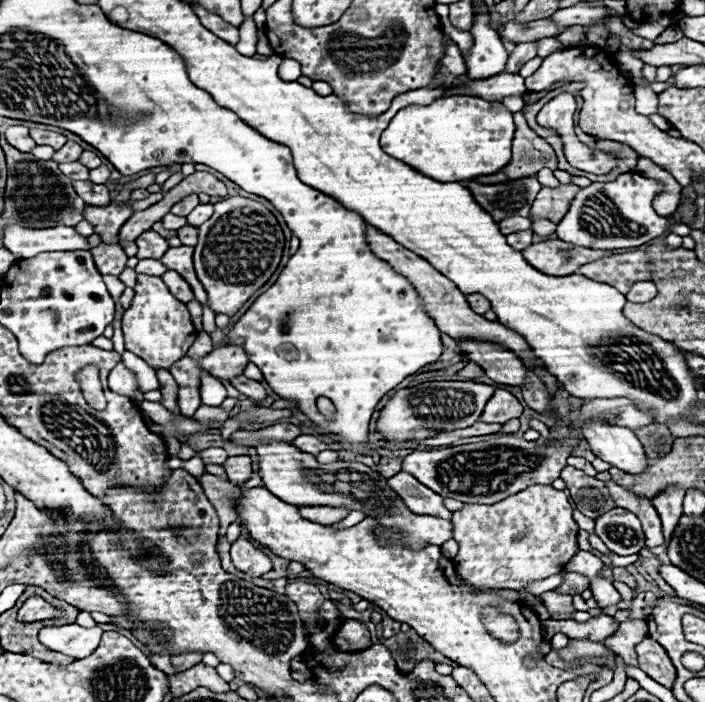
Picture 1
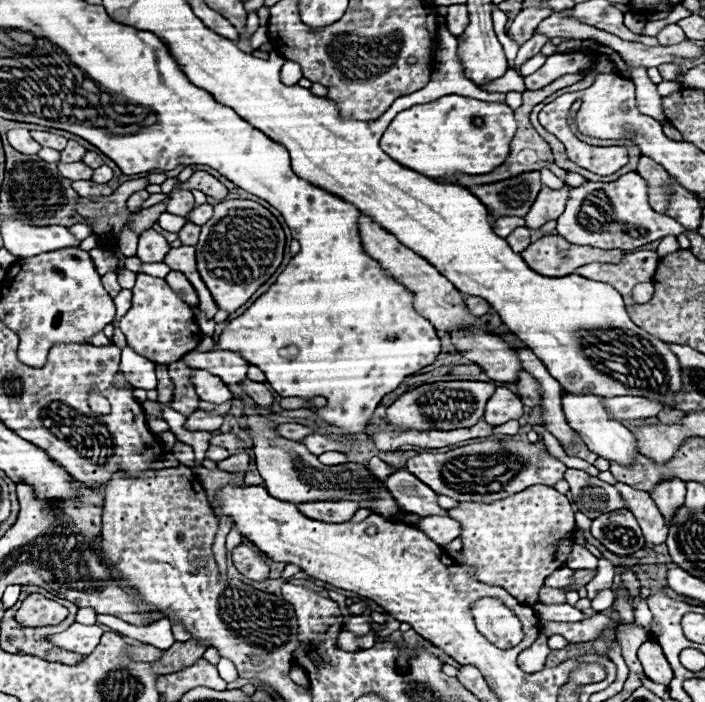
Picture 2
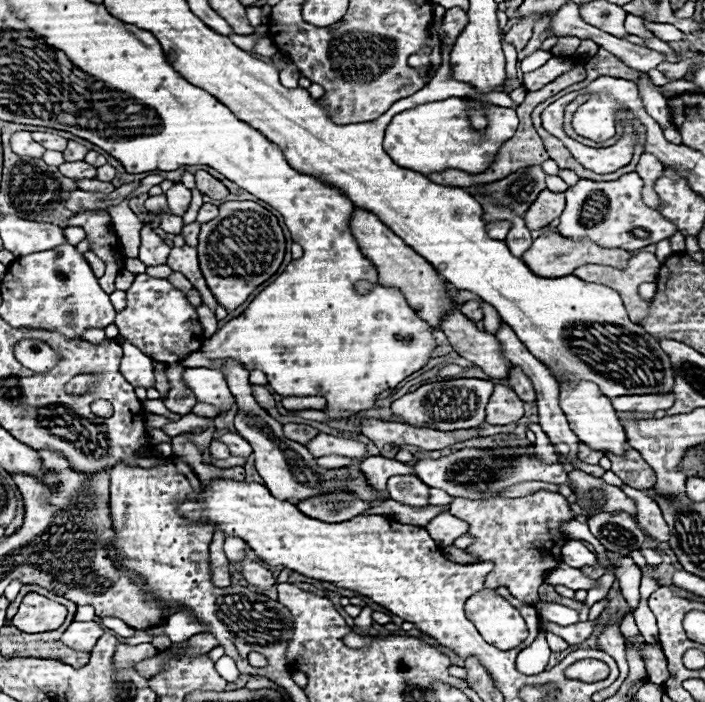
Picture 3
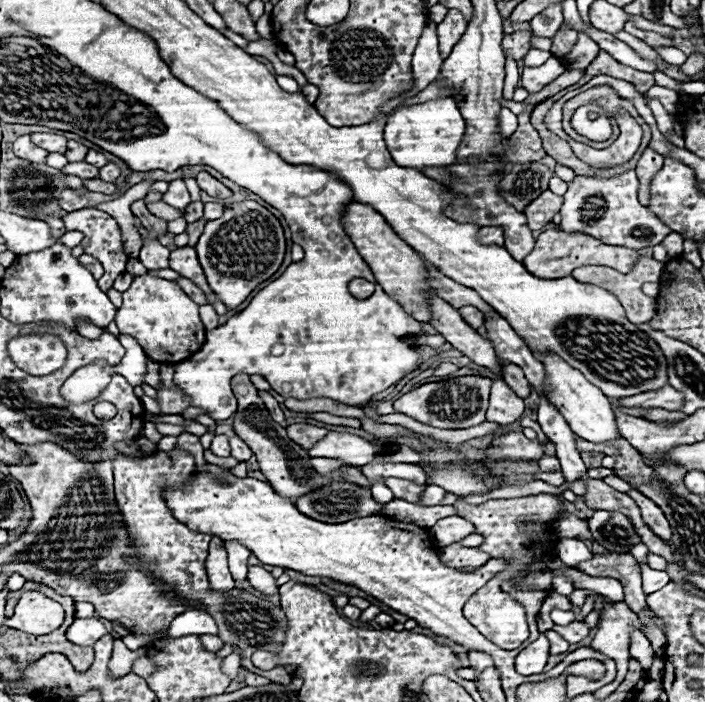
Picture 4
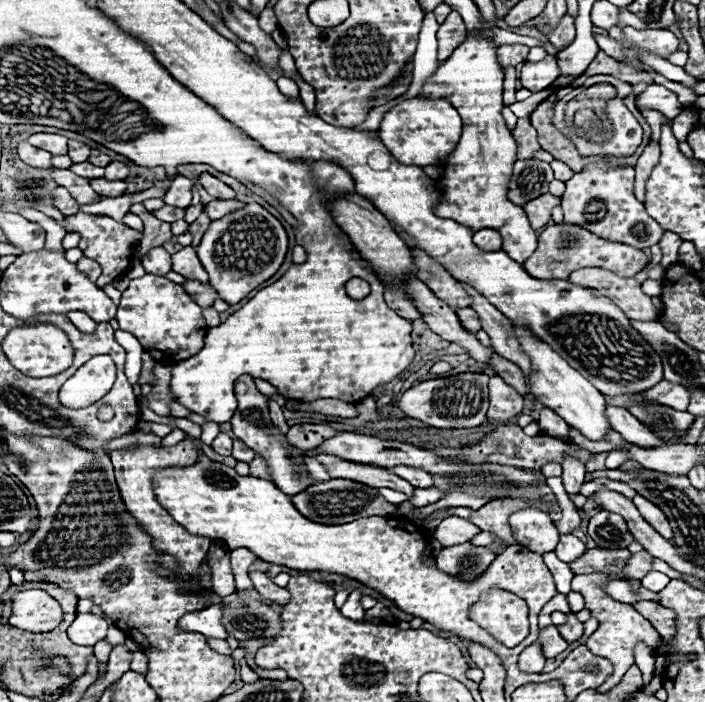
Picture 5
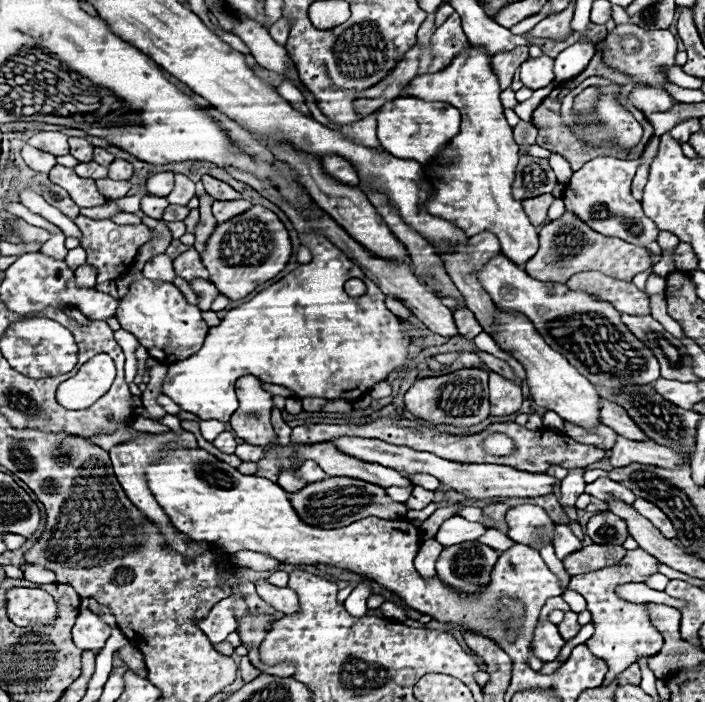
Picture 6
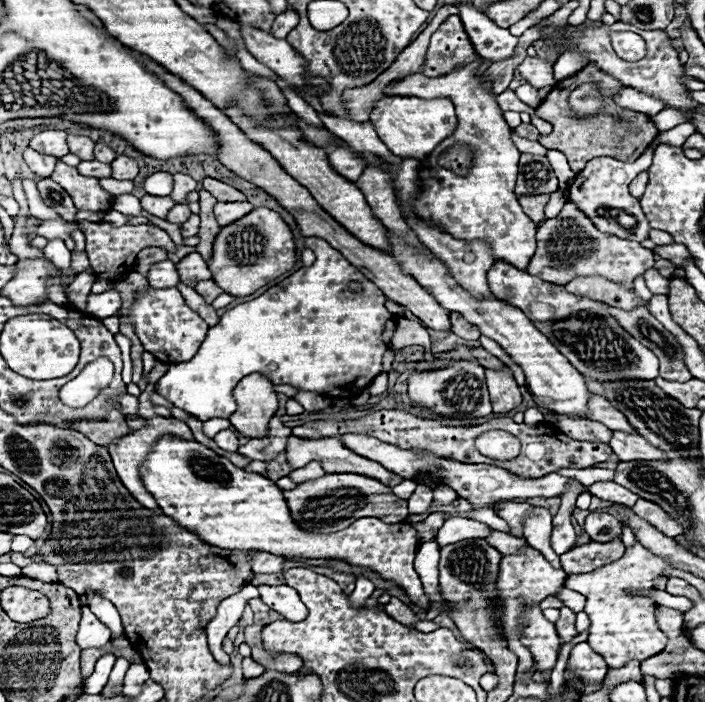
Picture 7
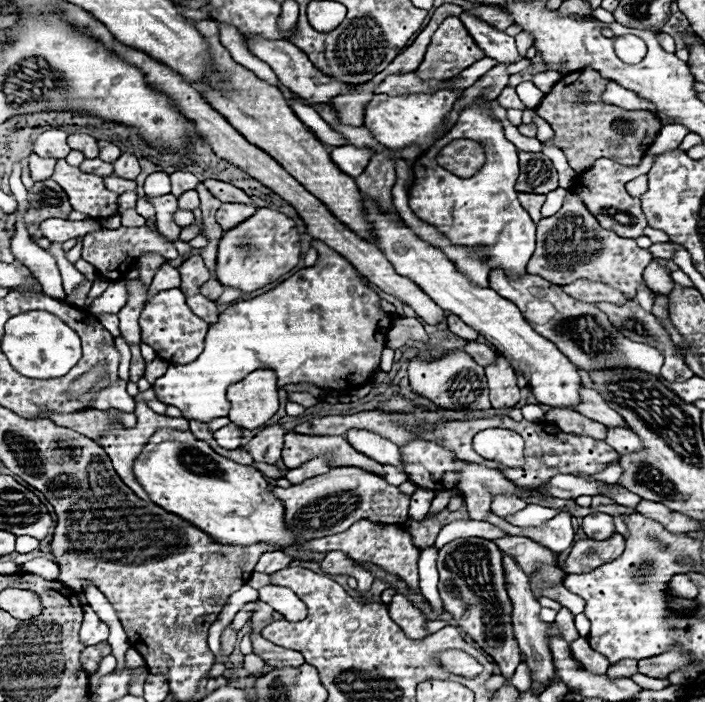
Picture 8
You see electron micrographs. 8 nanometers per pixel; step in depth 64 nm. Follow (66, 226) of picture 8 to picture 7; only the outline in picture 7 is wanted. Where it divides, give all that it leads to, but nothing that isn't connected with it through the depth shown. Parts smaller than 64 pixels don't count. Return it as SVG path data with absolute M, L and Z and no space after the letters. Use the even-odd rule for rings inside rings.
M45 220L34 228L34 236L42 236L48 240L61 238L65 241L70 237L70 232L75 229L80 229L77 222L63 223L56 220Z

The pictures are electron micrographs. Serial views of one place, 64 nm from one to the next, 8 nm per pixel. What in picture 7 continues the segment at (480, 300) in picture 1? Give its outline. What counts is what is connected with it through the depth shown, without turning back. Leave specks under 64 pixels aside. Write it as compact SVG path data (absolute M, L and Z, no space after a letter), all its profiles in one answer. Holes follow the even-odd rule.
M450 312L450 322L452 322L452 332L458 334L460 338L464 338L464 340L478 340L480 330L478 330L474 324L466 322L466 320L462 318L462 314Z

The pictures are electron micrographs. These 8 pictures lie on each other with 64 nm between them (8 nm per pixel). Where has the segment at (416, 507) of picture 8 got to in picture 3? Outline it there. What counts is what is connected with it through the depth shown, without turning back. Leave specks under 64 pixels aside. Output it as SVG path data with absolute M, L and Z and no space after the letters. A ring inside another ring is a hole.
M432 488L430 490L430 504L432 506L450 506L452 504L452 496L448 496L446 492L442 492L442 490L438 490L438 488Z

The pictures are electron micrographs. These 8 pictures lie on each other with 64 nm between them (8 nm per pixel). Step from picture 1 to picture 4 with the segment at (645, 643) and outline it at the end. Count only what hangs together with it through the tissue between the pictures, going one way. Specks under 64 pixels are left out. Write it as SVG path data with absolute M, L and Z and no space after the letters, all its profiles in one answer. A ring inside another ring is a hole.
M654 656L654 662L652 662L652 666L648 668L648 678L650 680L662 680L664 678L664 660L662 660L662 656Z

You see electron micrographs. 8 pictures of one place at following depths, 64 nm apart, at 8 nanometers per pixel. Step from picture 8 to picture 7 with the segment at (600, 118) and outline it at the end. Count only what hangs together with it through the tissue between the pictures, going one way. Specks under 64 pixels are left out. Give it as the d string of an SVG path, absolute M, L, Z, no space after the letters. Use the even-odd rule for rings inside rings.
M590 62L584 70L580 70L578 74L566 78L566 80L560 80L552 92L542 100L542 104L536 108L536 116L550 122L552 124L552 132L546 134L546 136L540 136L538 142L542 146L546 146L548 150L560 150L566 154L568 162L570 162L570 168L574 172L580 172L586 162L590 162L592 158L598 158L598 156L612 156L612 158L618 158L622 162L630 162L630 160L636 160L646 148L648 144L658 136L658 130L654 128L650 116L642 114L642 112L630 112L630 110L624 110L624 108L606 108L606 112L600 112L592 118L586 118L586 120L578 120L578 118L572 118L572 112L566 104L566 98L568 94L578 88L580 84L584 82L596 82L596 74L600 70L596 70L598 66L594 62ZM614 116L620 116L624 120L628 120L630 124L624 124L624 122L616 122ZM632 128L638 128L638 134L632 134ZM630 156L630 160L628 160Z

